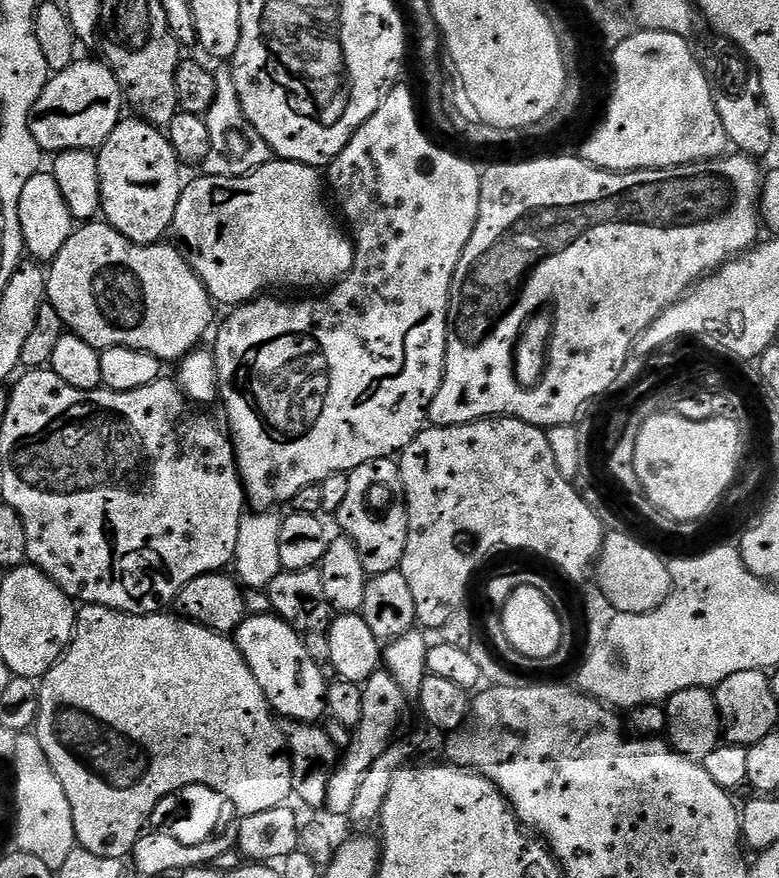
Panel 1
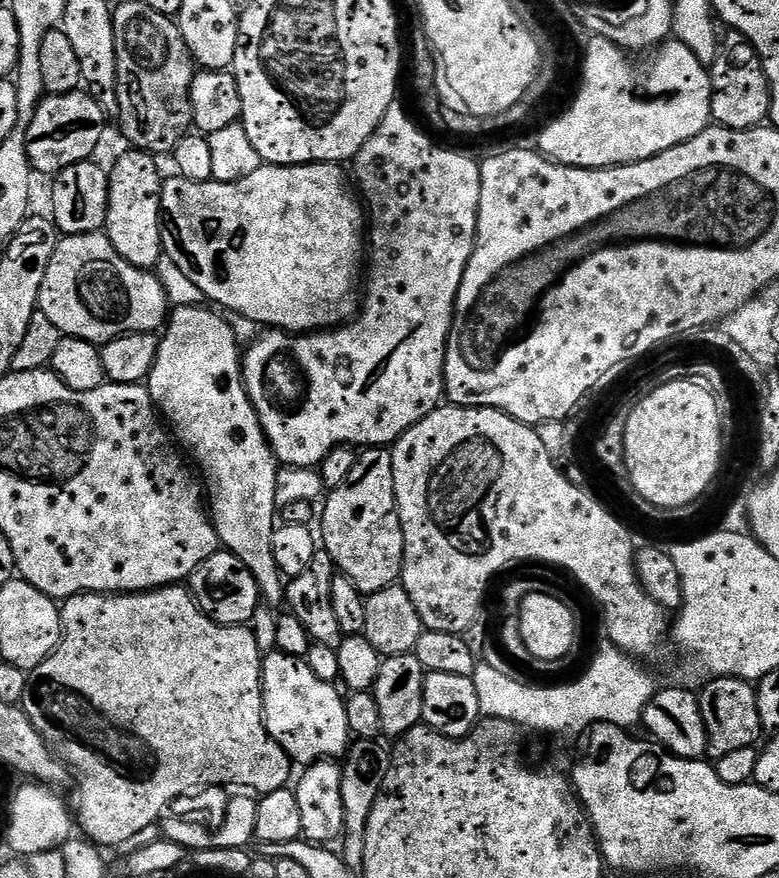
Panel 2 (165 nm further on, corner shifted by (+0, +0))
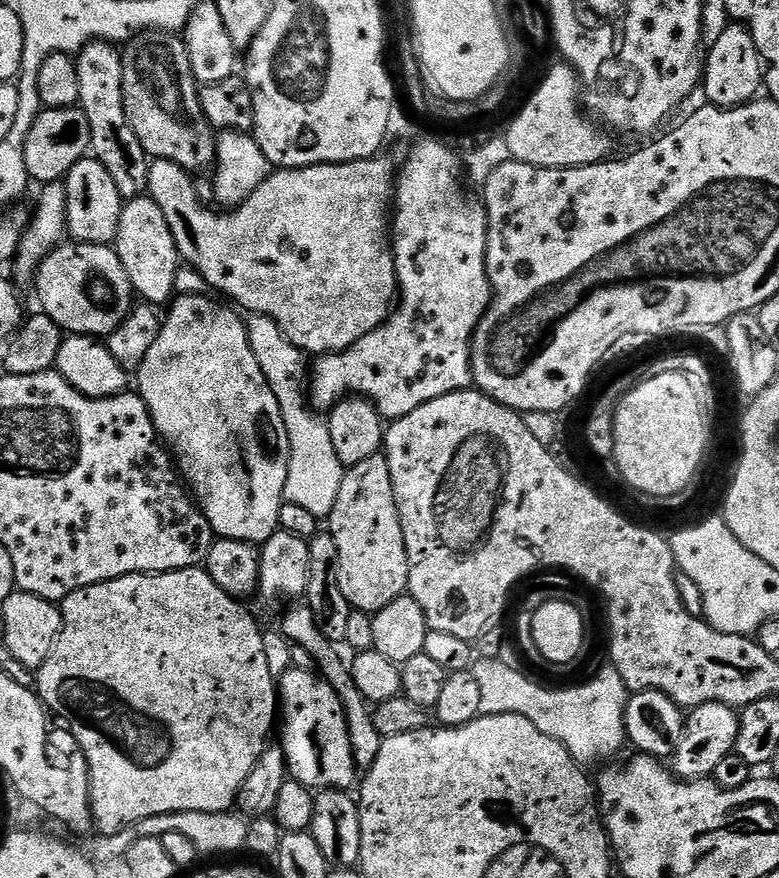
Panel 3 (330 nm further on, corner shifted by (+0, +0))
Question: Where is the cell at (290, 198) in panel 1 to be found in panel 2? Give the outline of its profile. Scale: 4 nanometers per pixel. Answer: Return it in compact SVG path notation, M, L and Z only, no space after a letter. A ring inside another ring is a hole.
M264 164L258 170L254 170L254 174L234 182L218 182L214 179L198 182L188 180L179 174L172 174L169 180L167 177L163 181L160 190L163 251L172 267L182 270L182 274L186 274L190 282L194 282L196 291L201 297L209 296L213 300L211 301L213 305L221 304L216 306L228 312L242 313L257 326L263 326L268 330L303 334L331 330L341 324L347 324L358 311L358 296L352 291L355 290L359 280L361 283L362 265L366 260L366 212L350 180L348 185L342 169L340 164Z

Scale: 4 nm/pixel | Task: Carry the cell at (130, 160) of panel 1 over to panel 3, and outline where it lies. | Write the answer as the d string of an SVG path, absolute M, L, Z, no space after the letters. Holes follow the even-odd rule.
M145 194L125 203L118 234L114 241L114 251L122 262L122 270L132 283L132 291L143 303L153 306L167 305L177 291L176 275L182 270L180 251L174 242L174 234L170 234L170 222L166 222L166 214L158 210L158 202Z

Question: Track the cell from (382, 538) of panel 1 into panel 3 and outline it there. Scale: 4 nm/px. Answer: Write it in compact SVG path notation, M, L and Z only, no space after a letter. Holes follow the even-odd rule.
M383 451L358 462L358 466L347 469L342 478L342 490L338 490L338 502L334 502L334 510L326 517L326 530L334 538L334 546L338 546L338 586L346 602L357 612L374 614L382 610L382 606L390 606L390 602L405 595L408 590L408 555L406 542L402 534L402 522L398 514L398 506L394 498L394 482L390 482L390 466Z

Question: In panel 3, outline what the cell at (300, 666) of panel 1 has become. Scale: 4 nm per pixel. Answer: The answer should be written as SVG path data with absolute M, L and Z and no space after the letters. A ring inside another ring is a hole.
M293 667L279 679L278 726L278 734L280 732L282 736L280 747L287 758L291 779L302 781L313 790L348 790L355 785L358 769L350 744L345 708L337 692L323 677Z

